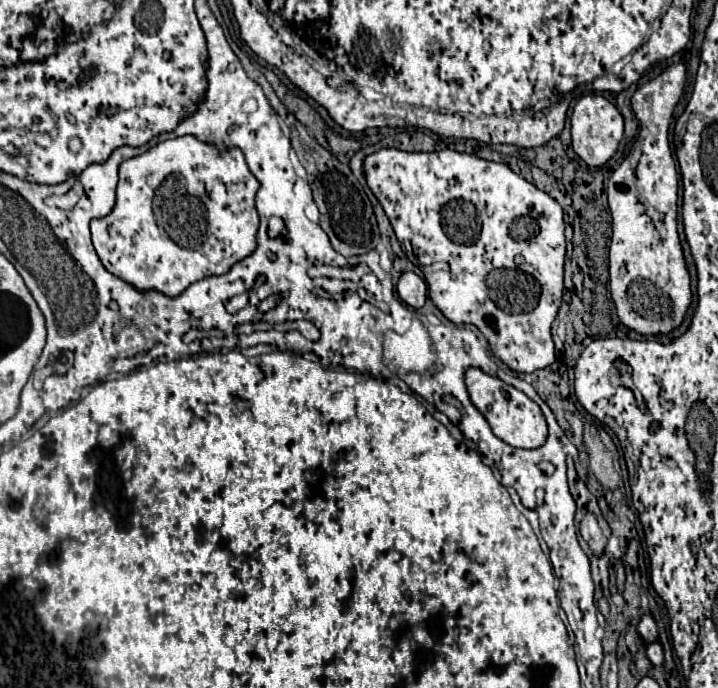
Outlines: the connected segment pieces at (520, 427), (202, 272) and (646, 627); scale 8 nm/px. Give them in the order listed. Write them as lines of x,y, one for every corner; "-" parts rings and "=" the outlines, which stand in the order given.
474,367
468,369
468,373
466,373
466,387
468,387
472,403
486,417
494,435
500,437
504,443
508,443
512,447
522,447
522,449
536,449
536,447
544,445
544,441
548,437
546,419
544,419
540,407
532,399
528,399
522,391
518,391
516,387
504,383
502,379
486,375
484,371
474,369
=
184,135
184,137
162,141
156,147
148,149
146,153
138,155
138,157
124,159
120,163
118,171
120,171
120,181
118,181
118,187
116,187
116,205
114,205
114,209
106,217
90,221
92,245
94,245
100,261
102,261
104,269
110,271
112,275
120,277
128,285
136,287
138,291
160,291
166,297
176,297
188,285
192,285
192,283
196,283
196,281
200,281
200,279
204,279
208,275
224,275
224,273
228,273
234,263
246,259
256,249
256,233
258,233
260,219
258,219
258,213
256,213
256,207
254,207
254,197
256,197
256,191
258,191
258,179
250,173
250,169
246,165
246,159
244,159
244,153
240,149
222,149
220,151
216,145
198,141
198,137
=
644,615
644,617
640,619
638,631
640,631
640,635
642,635
642,639
644,639
646,643
658,641
658,627
656,627
656,623
654,623
654,619
652,619
650,615

